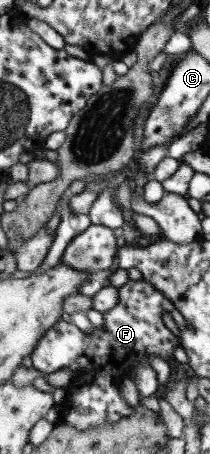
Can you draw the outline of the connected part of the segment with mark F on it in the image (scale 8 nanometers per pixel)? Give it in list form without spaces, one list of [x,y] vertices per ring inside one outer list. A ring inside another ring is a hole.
[[[143,278],[140,281],[127,281],[124,286],[118,289],[118,294],[117,304],[113,306],[113,309],[102,313],[105,324],[101,329],[93,327],[92,336],[81,333],[75,325],[64,322],[61,319],[40,339],[35,350],[30,355],[33,360],[31,362],[33,368],[43,375],[49,375],[63,368],[68,368],[73,372],[73,380],[66,386],[67,390],[72,394],[67,395],[67,399],[59,404],[62,408],[59,423],[63,422],[77,431],[87,431],[117,423],[122,418],[129,416],[129,414],[133,414],[134,408],[121,395],[119,384],[130,373],[134,373],[137,368],[141,366],[147,367],[150,355],[155,356],[155,358],[162,358],[166,362],[174,359],[174,349],[179,346],[180,339],[179,336],[172,334],[169,328],[165,326],[161,317],[163,312],[171,314],[180,330],[186,328],[186,321],[180,310],[177,310],[173,302],[165,297],[165,294],[156,290],[155,286],[152,286],[151,283],[143,280]]]

